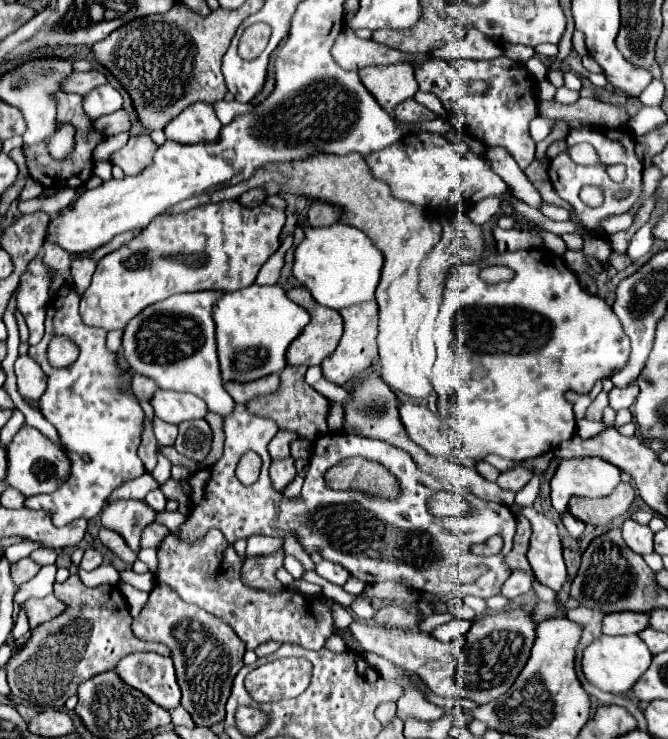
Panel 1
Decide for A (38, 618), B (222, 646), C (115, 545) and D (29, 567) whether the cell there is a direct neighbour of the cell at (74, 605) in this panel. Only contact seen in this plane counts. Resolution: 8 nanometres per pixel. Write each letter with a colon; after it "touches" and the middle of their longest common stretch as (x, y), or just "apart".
A: touches (56, 615)
B: touches (149, 640)
C: apart
D: apart

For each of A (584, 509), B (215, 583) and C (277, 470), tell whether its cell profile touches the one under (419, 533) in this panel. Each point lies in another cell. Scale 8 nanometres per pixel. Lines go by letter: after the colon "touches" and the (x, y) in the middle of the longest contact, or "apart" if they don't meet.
A: apart
B: touches (202, 537)
C: touches (270, 478)

